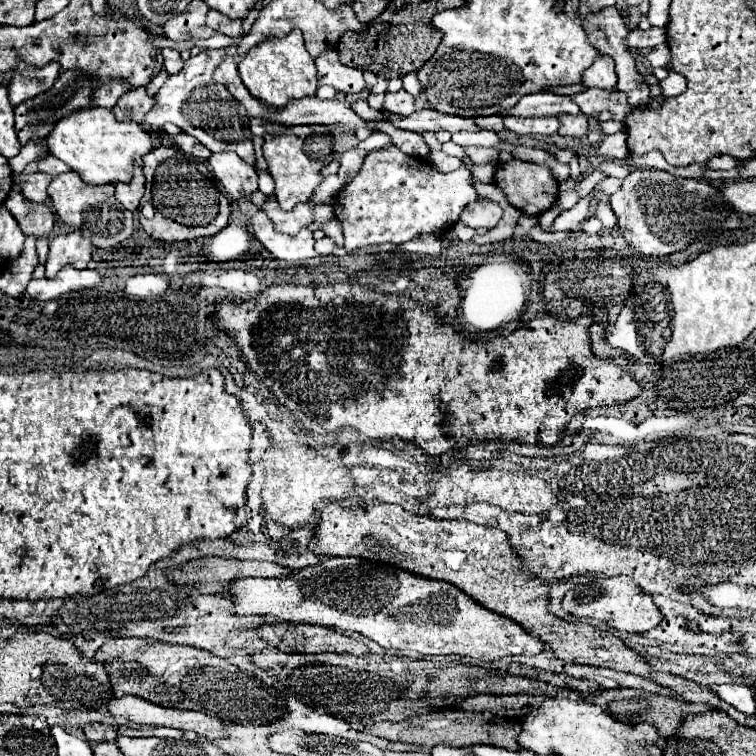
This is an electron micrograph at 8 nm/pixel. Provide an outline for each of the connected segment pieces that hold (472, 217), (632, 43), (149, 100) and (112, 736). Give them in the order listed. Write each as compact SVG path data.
M478 198L474 204L466 206L466 210L462 212L462 222L466 222L470 228L480 230L480 228L494 228L500 220L502 220L502 208L486 198Z
M632 28L626 36L628 48L654 48L654 46L664 44L664 42L666 42L664 28L650 28L650 30Z
M136 88L122 94L116 106L112 108L112 112L118 120L144 122L144 116L152 108L152 104L154 104L154 96L148 96L146 88Z
M86 724L84 728L86 740L96 744L96 742L114 742L116 740L116 730L108 724Z

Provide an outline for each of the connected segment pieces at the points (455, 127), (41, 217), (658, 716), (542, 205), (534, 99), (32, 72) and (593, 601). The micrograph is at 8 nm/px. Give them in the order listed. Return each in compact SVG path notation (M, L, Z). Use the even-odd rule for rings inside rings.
M432 108L428 110L416 110L410 116L398 116L398 114L386 114L382 112L382 120L392 122L400 130L410 130L416 134L424 132L438 132L438 130L448 130L450 134L466 130L466 132L478 132L478 128L472 120L458 118L458 116L446 116L442 112L436 112Z
M10 190L4 206L16 218L18 226L22 228L24 236L46 238L52 234L54 228L54 214L50 212L48 204L36 204L26 200L18 190Z
M606 690L600 696L604 696L604 710L610 716L616 716L616 720L622 720L628 724L640 724L640 722L652 724L658 728L660 736L664 736L664 738L674 736L678 732L682 720L688 714L700 714L706 710L714 710L704 704L688 704L688 702L674 700L670 696L660 696L660 694L652 694L652 692L644 692L644 690Z
M516 158L498 164L496 174L494 174L494 184L502 190L506 200L526 216L540 216L542 212L550 210L558 196L558 182L546 164L522 162Z
M538 92L524 96L514 108L504 110L504 116L520 118L542 118L542 116L560 116L560 114L580 114L580 108L572 102L570 96L560 96L552 92Z
M20 62L18 70L12 76L12 84L8 86L12 106L16 108L18 104L50 90L58 74L60 74L58 64L46 64L44 68L34 68L34 66Z
M626 576L602 578L602 580L596 580L592 584L578 584L578 586L574 586L562 598L562 610L566 614L570 614L570 616L596 618L596 620L612 626L614 630L636 632L636 634L642 634L642 632L648 632L648 630L656 628L660 624L660 620L662 620L662 614L656 608L656 604L652 602L652 598L646 592L642 592Z

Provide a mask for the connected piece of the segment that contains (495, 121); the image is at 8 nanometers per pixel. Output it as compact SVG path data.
M478 116L474 120L476 120L478 126L486 128L486 130L494 130L494 132L502 132L504 130L504 124L502 124L500 116Z

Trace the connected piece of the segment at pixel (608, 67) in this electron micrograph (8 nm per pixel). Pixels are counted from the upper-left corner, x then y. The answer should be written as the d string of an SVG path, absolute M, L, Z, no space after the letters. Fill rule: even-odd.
M598 56L594 64L584 72L582 84L588 88L614 88L616 86L614 60L610 56Z

